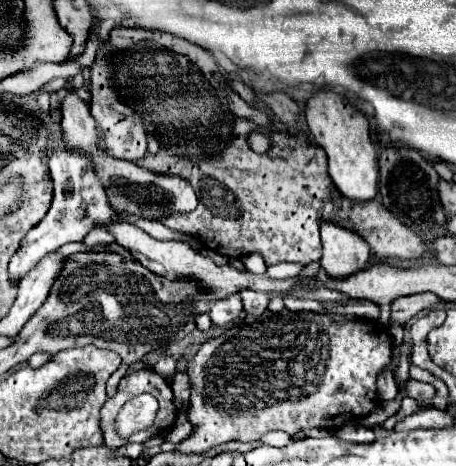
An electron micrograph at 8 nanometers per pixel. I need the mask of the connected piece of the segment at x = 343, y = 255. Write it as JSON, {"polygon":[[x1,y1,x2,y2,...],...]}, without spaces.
{"polygon":[[325,222,321,224,321,242,321,268,327,270,329,278,347,278,367,268,369,246,359,234]]}

